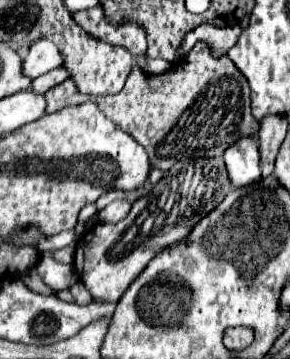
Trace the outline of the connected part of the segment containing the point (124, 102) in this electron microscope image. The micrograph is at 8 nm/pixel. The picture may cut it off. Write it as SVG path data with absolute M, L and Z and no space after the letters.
M197 42L187 60L173 64L163 74L147 74L133 66L119 94L83 96L71 80L47 90L47 114L65 106L93 100L99 110L123 132L131 134L149 154L153 168L167 172L175 162L223 156L223 152L243 136L257 136L259 122L251 114L251 96L247 78L229 60L227 54L215 58L207 42Z

